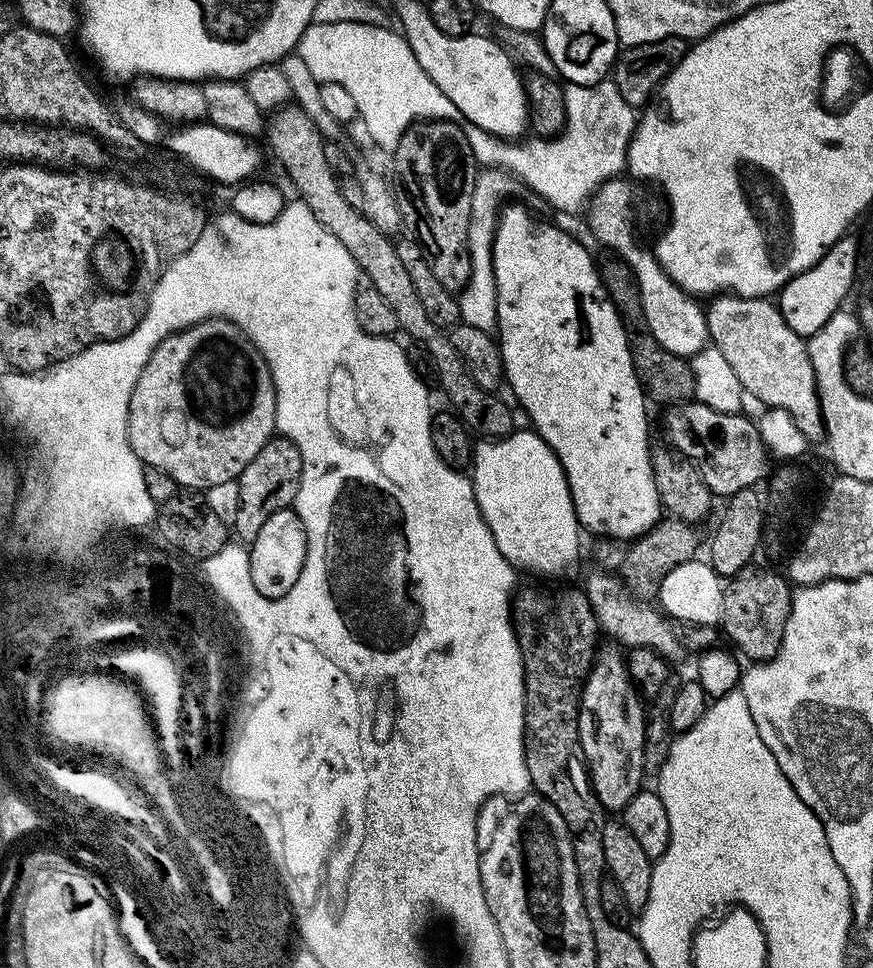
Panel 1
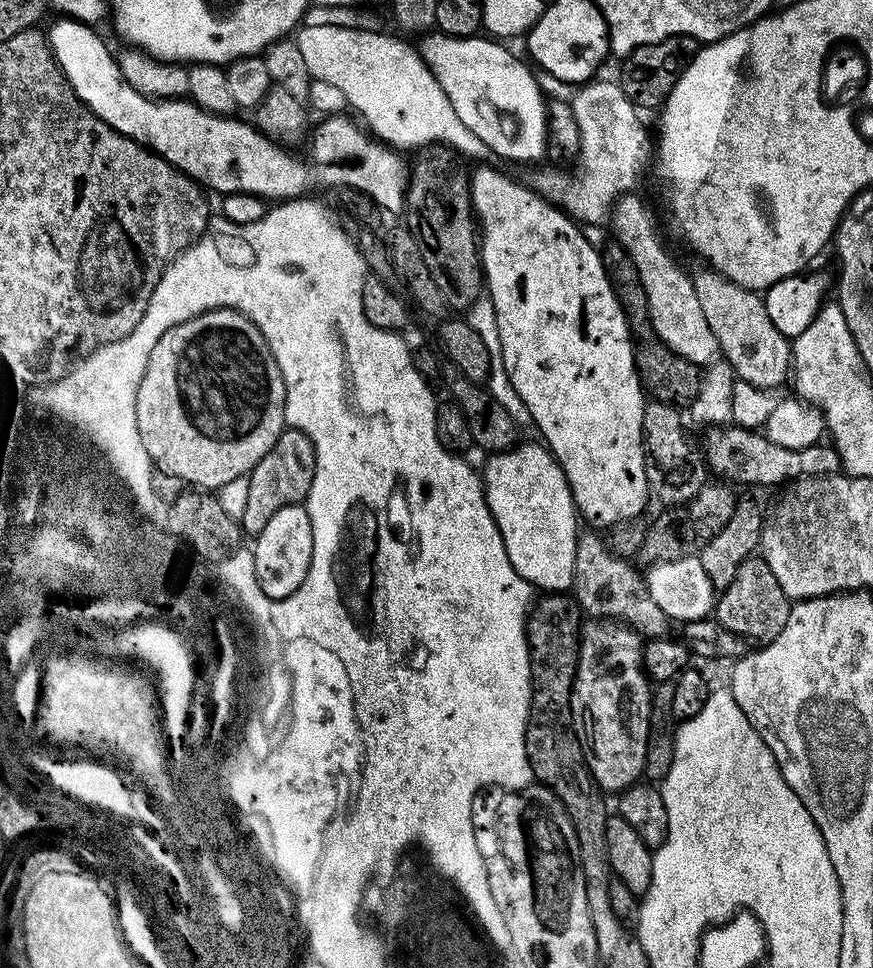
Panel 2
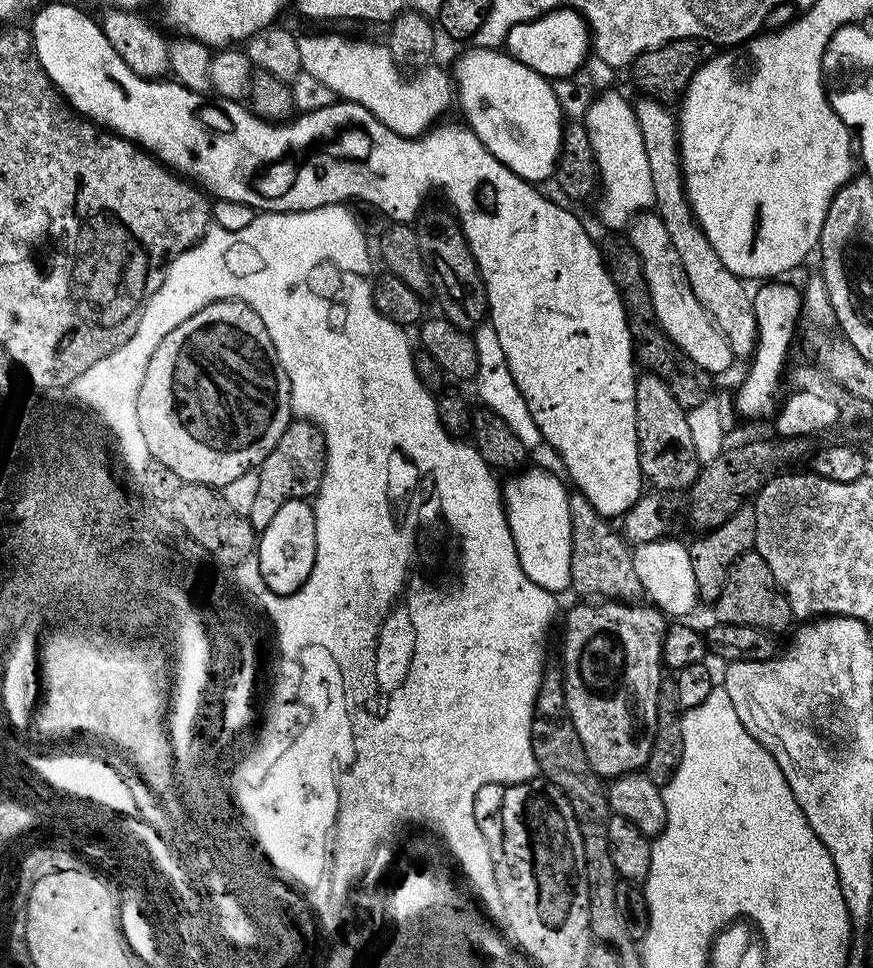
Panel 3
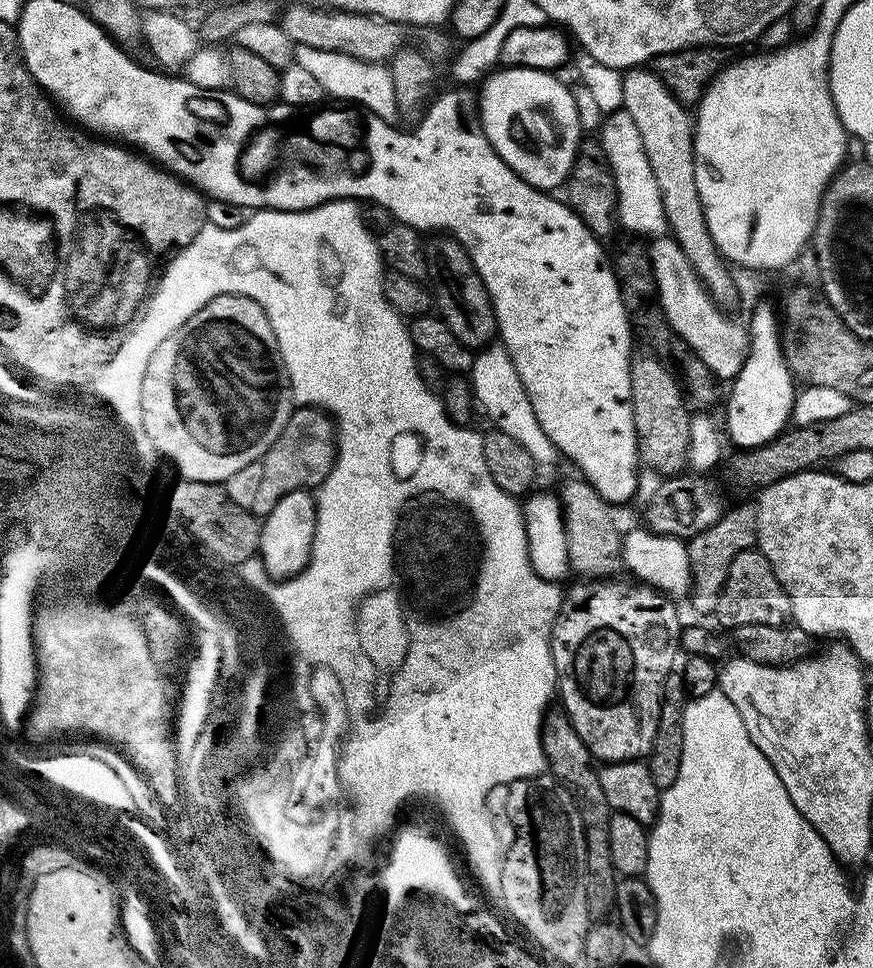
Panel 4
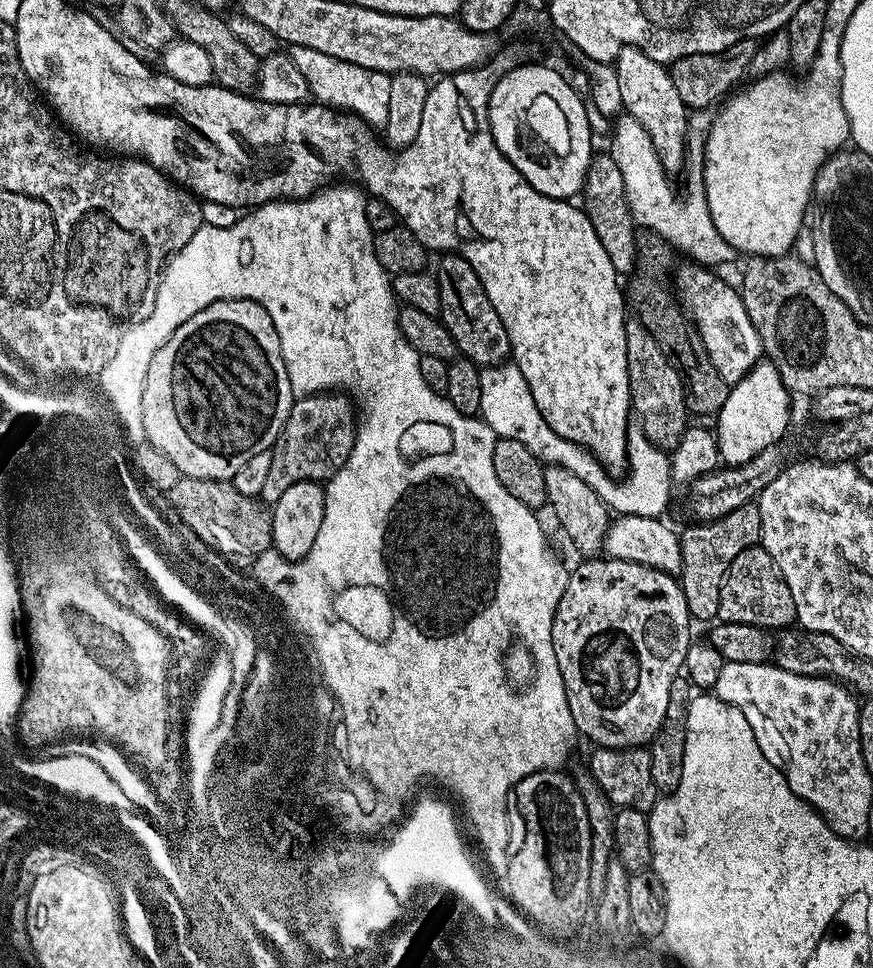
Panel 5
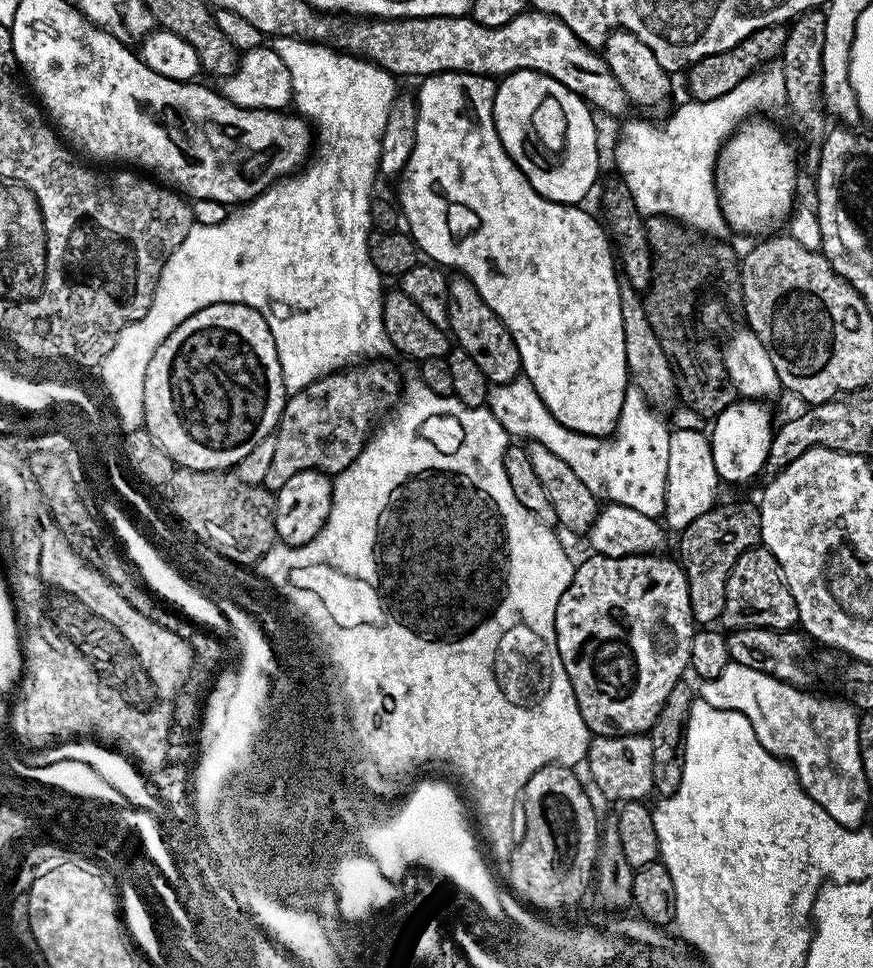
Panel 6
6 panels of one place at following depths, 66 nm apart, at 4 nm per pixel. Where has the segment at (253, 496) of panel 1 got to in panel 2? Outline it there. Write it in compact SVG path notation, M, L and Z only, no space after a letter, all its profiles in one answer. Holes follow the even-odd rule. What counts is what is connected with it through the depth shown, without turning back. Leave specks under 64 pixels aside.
M285 427L284 433L278 438L276 445L254 466L254 470L247 475L250 482L250 491L246 501L246 510L242 513L242 518L238 522L243 535L254 538L262 534L266 522L282 510L282 506L291 504L304 504L308 499L310 482L312 481L312 471L316 465L316 455L314 446L306 434L297 428Z

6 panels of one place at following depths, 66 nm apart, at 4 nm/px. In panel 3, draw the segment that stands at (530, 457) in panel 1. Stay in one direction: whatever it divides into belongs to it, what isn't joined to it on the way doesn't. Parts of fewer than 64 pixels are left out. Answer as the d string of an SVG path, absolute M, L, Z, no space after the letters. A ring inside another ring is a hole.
M527 468L509 475L512 477L503 481L504 511L508 513L508 525L518 550L518 562L526 578L530 578L530 582L538 582L538 586L547 592L561 594L572 588L572 523L568 505L570 492L564 489L565 481L560 481L554 473L544 468Z

